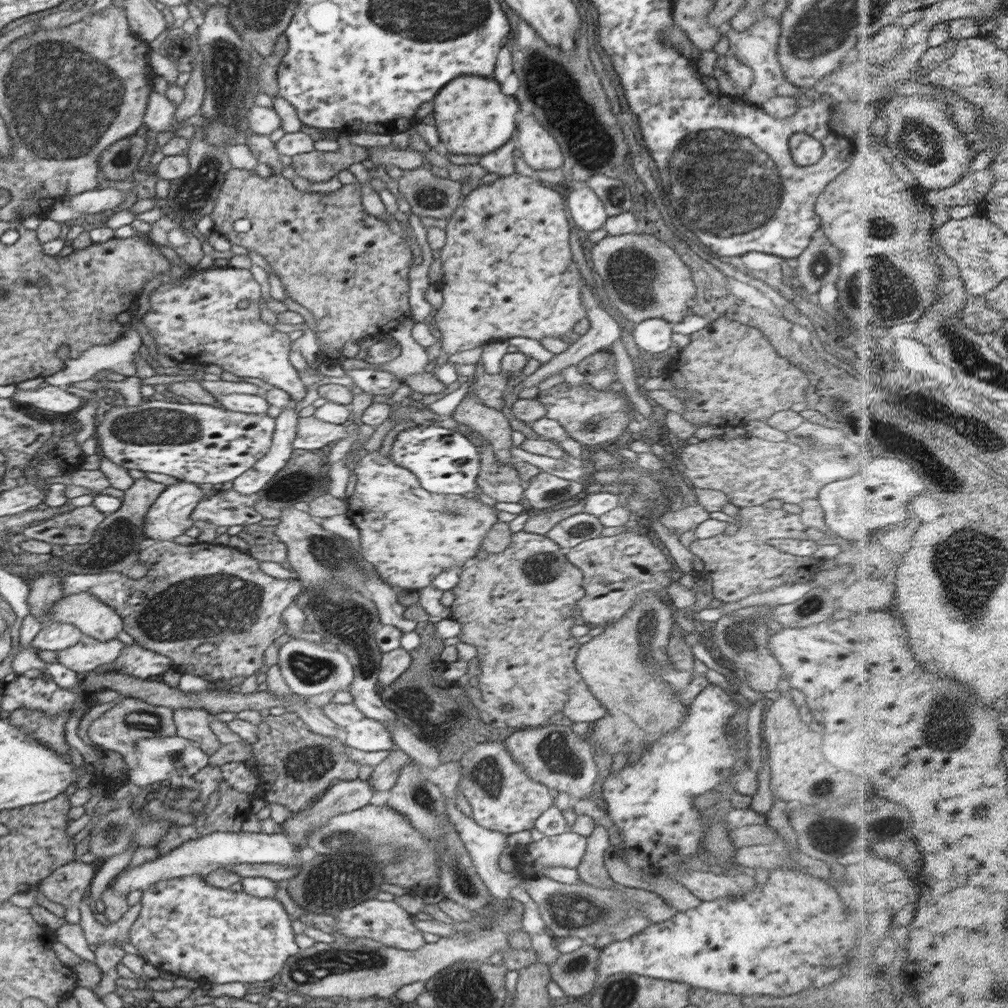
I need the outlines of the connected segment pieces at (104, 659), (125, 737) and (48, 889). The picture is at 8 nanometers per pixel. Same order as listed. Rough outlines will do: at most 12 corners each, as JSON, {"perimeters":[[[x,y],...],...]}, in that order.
{"perimeters":[[[84,635],[56,651],[58,663],[74,672],[113,665],[126,645]],[[126,697],[87,730],[125,757],[137,740],[174,736],[173,710]],[[72,860],[41,880],[50,902],[76,905],[87,897],[90,863]]]}

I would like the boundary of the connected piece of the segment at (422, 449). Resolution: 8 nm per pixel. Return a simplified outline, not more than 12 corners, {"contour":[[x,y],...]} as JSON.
{"contour":[[437,425],[398,433],[391,461],[428,492],[478,492],[483,455]]}

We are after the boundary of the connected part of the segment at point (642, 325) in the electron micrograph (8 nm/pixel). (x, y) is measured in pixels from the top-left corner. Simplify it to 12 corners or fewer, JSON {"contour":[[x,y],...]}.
{"contour":[[658,317],[632,331],[636,346],[654,355],[672,346],[671,325]]}

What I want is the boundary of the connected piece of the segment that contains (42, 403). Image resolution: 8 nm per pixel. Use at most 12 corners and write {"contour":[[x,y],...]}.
{"contour":[[64,387],[16,389],[10,398],[71,416],[84,399]]}

